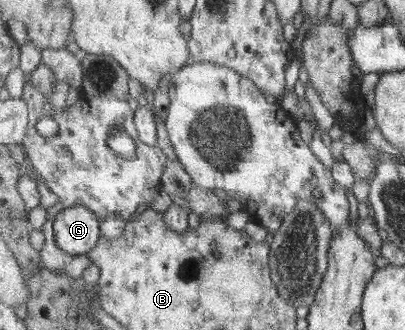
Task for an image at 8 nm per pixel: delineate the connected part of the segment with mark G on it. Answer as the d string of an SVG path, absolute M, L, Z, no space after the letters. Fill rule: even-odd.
M86 206L63 208L54 217L55 240L72 256L88 255L101 238L101 219Z

